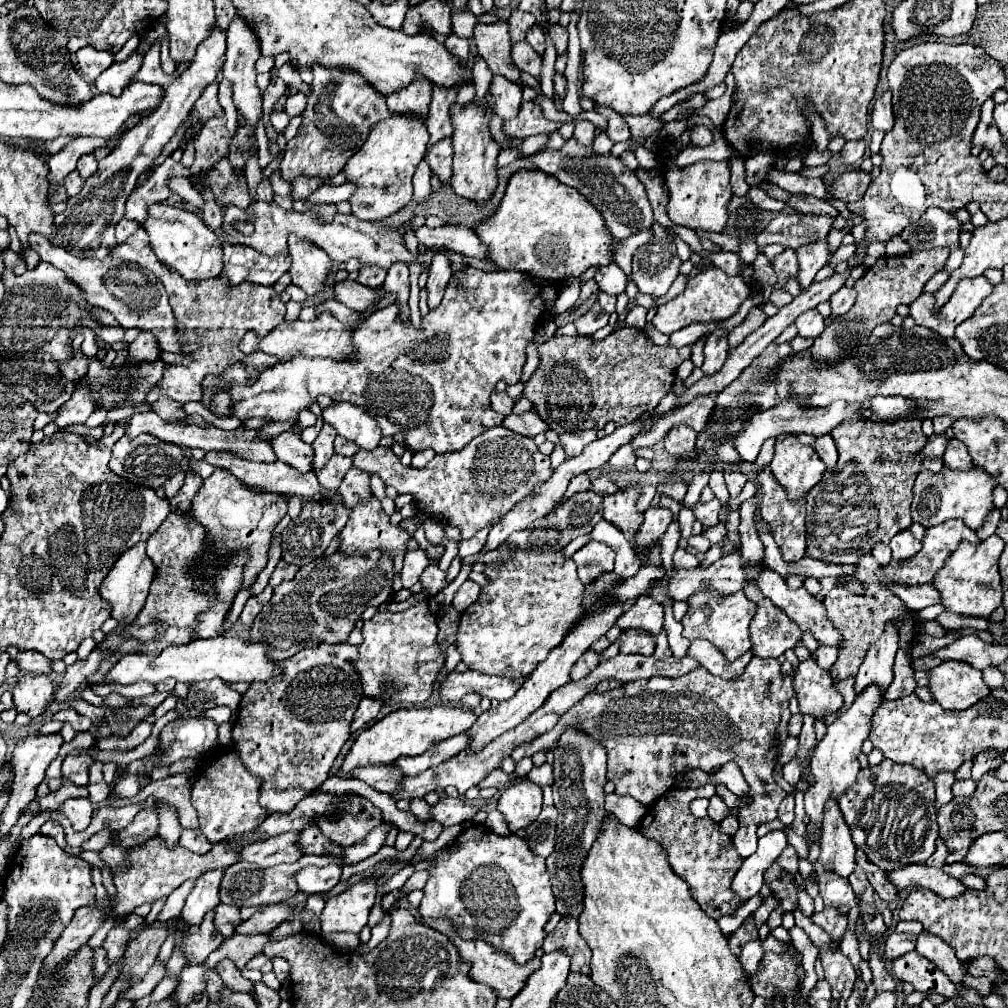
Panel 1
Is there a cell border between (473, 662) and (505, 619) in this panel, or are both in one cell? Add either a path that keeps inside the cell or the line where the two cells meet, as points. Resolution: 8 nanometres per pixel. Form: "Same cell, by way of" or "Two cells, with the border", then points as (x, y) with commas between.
Same cell, by way of (475, 664)

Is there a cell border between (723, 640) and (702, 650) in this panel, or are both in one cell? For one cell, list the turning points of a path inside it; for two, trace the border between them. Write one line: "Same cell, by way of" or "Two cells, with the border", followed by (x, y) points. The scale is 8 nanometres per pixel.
Two cells, with the border (691, 641), (697, 639), (710, 641), (730, 662), (737, 660), (741, 655), (751, 650)

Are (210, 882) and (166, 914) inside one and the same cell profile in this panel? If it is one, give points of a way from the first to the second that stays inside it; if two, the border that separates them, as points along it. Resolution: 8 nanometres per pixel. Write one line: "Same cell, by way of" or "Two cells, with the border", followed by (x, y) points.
Two cells, with the border (179, 921), (185, 901), (189, 893), (191, 893), (196, 880)

